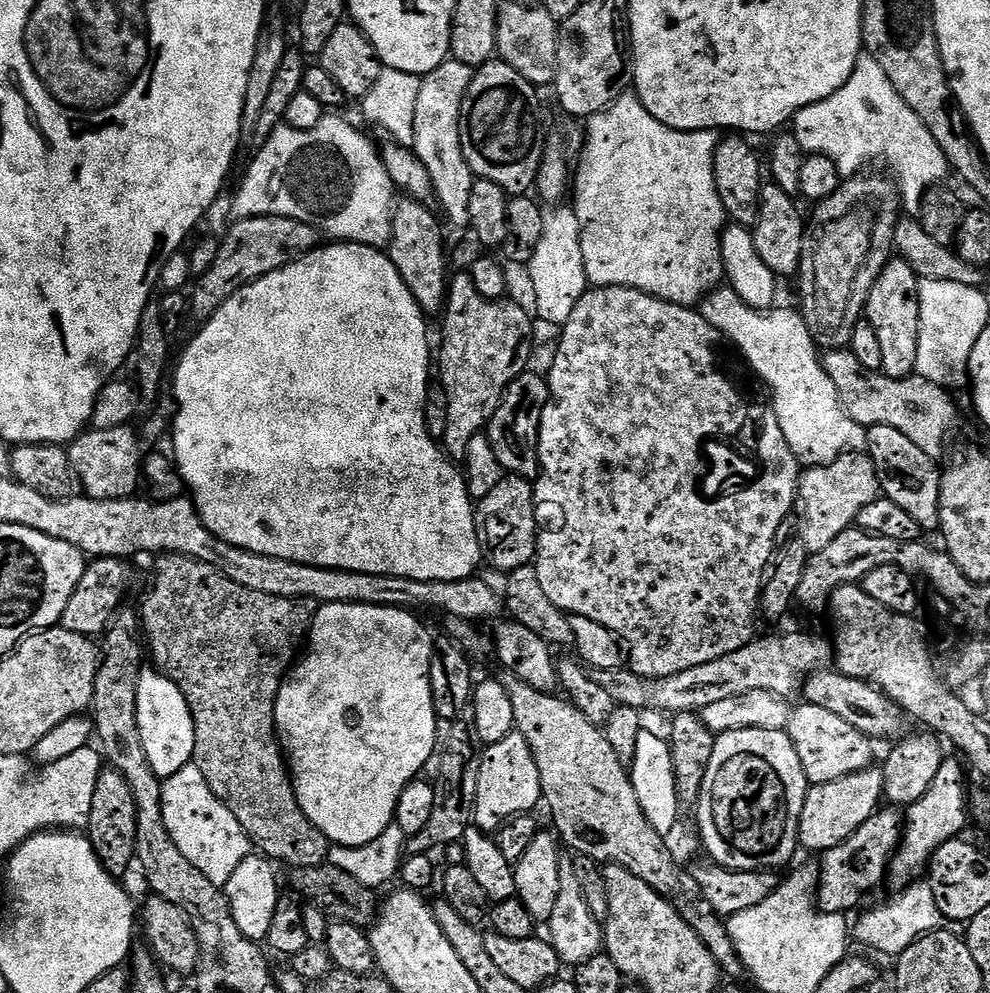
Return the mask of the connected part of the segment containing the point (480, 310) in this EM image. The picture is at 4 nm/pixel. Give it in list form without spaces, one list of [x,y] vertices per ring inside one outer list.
[[[460,270],[457,276],[455,273],[449,279],[448,298],[442,313],[444,341],[438,353],[438,380],[448,395],[448,425],[442,437],[442,448],[453,461],[463,461],[470,440],[487,429],[508,385],[515,382],[529,367],[528,359],[532,356],[532,322],[534,323],[530,312],[529,316],[527,310],[522,305],[515,304],[512,298],[482,298],[482,294],[474,290],[474,282],[467,270]]]

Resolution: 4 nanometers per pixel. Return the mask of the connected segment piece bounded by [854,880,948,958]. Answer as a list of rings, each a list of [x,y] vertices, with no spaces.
[[[917,881],[897,891],[894,898],[868,911],[854,924],[854,938],[870,947],[871,951],[887,953],[893,958],[905,952],[919,937],[941,931],[947,920],[938,909],[933,888],[925,881]]]

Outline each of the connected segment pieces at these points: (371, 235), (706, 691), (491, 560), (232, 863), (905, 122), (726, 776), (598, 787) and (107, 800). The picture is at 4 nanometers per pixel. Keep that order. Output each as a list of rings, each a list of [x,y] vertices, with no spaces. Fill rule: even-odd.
[[[326,114],[314,130],[294,130],[283,124],[271,132],[260,148],[232,200],[233,221],[260,216],[294,218],[314,226],[317,232],[336,242],[365,244],[379,249],[387,245],[394,211],[392,179],[386,174],[377,145],[372,145],[350,121]]]
[[[788,632],[784,637],[764,636],[754,638],[746,647],[723,655],[714,662],[691,667],[681,674],[660,677],[659,680],[642,677],[629,667],[614,670],[589,671],[594,682],[598,683],[617,704],[617,707],[635,708],[639,711],[650,708],[675,714],[677,712],[699,712],[711,703],[751,690],[766,690],[774,697],[791,698],[803,689],[804,681],[815,672],[827,669],[834,660],[834,648],[820,636],[808,632]]]
[[[504,474],[494,490],[478,500],[475,509],[476,533],[485,565],[507,574],[535,561],[536,497],[533,485],[525,477]]]
[[[195,762],[188,763],[172,777],[165,779],[163,785],[162,818],[166,822],[166,830],[170,830],[170,838],[174,838],[174,846],[178,846],[182,858],[186,858],[186,862],[193,864],[206,878],[210,878],[210,882],[228,885],[234,870],[238,870],[240,863],[253,851],[253,841],[242,830],[238,818],[234,818],[234,814],[230,814],[227,806],[214,794],[214,790],[210,790],[206,778],[202,778],[202,770],[198,770]]]
[[[867,54],[860,55],[848,81],[837,92],[830,94],[830,98],[814,102],[796,113],[790,121],[790,131],[798,138],[798,146],[802,146],[804,153],[830,158],[844,178],[863,173],[867,169],[864,167],[875,160],[884,160],[900,194],[903,211],[908,214],[919,213],[920,203],[927,192],[947,181],[944,179],[950,176],[946,154],[942,154],[942,146],[934,142],[934,134],[930,134],[930,130],[922,126],[922,118],[918,118],[918,114],[914,114],[914,110],[902,102],[898,90],[894,90],[890,78],[886,78],[886,70],[882,70],[882,66],[878,66],[878,62],[874,62],[874,58]]]
[[[751,728],[719,733],[714,755],[710,757],[710,766],[702,782],[700,803],[694,808],[696,820],[700,823],[700,840],[712,859],[709,861],[721,868],[747,872],[787,869],[793,863],[796,839],[802,836],[809,787],[802,770],[802,758],[798,758],[798,750],[794,750],[794,742],[790,742],[787,731]]]
[[[505,671],[503,675],[504,689],[510,694],[510,702],[514,705],[515,731],[520,732],[522,738],[526,738],[534,754],[534,762],[538,766],[540,779],[540,794],[543,803],[545,805],[548,803],[548,808],[552,811],[557,837],[567,847],[569,844],[578,855],[597,860],[597,865],[617,864],[630,870],[634,878],[642,878],[642,882],[646,882],[649,890],[658,892],[667,900],[671,900],[678,914],[682,914],[682,918],[686,918],[686,922],[698,934],[698,938],[702,938],[706,950],[710,950],[714,962],[720,967],[725,977],[743,977],[745,975],[744,963],[740,961],[738,950],[734,948],[727,923],[712,909],[710,902],[706,902],[701,896],[700,887],[691,873],[680,869],[679,862],[672,857],[672,852],[668,849],[669,841],[660,836],[658,830],[650,826],[650,822],[646,822],[646,814],[642,814],[642,806],[638,806],[638,794],[634,794],[629,769],[618,760],[605,733],[591,724],[586,716],[567,699],[559,700],[559,695],[534,690],[534,686],[522,682],[513,672]]]
[[[111,766],[105,767],[98,778],[98,786],[94,786],[94,802],[90,802],[88,827],[86,829],[88,841],[94,846],[94,854],[102,862],[102,866],[111,876],[123,877],[128,867],[133,867],[136,860],[136,839],[138,838],[138,810],[134,806],[134,794],[130,794],[130,785],[126,778]]]

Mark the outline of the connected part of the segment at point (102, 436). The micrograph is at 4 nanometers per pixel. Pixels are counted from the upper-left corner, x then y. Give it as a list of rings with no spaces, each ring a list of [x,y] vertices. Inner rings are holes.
[[[132,426],[85,431],[67,449],[71,475],[80,479],[83,495],[92,500],[127,500],[141,483],[140,465],[146,452],[140,449],[140,436]]]

